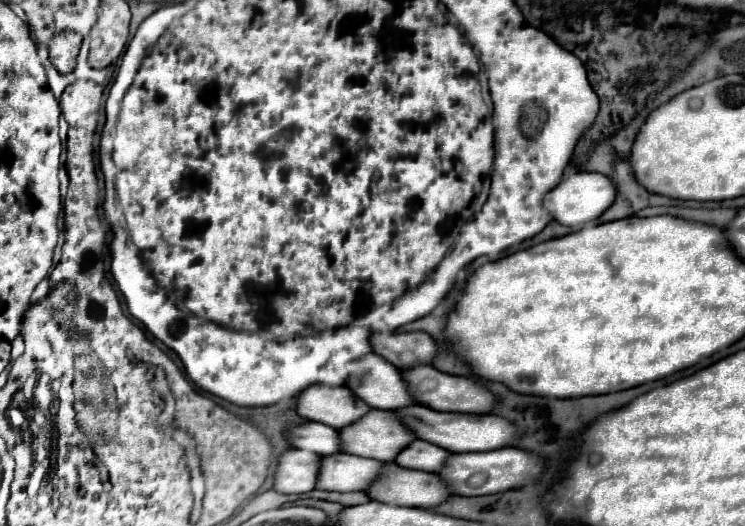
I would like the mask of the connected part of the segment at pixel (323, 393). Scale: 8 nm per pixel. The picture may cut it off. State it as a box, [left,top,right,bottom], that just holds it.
[298,387,370,429]

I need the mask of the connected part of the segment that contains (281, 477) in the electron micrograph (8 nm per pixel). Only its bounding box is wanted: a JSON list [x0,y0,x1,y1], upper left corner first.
[274,449,322,493]

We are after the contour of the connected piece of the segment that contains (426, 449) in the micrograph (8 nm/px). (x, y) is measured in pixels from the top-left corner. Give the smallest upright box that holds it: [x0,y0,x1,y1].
[396,439,450,473]

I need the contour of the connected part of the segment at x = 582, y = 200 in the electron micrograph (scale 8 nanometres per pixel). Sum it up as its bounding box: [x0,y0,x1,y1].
[548,171,616,227]

